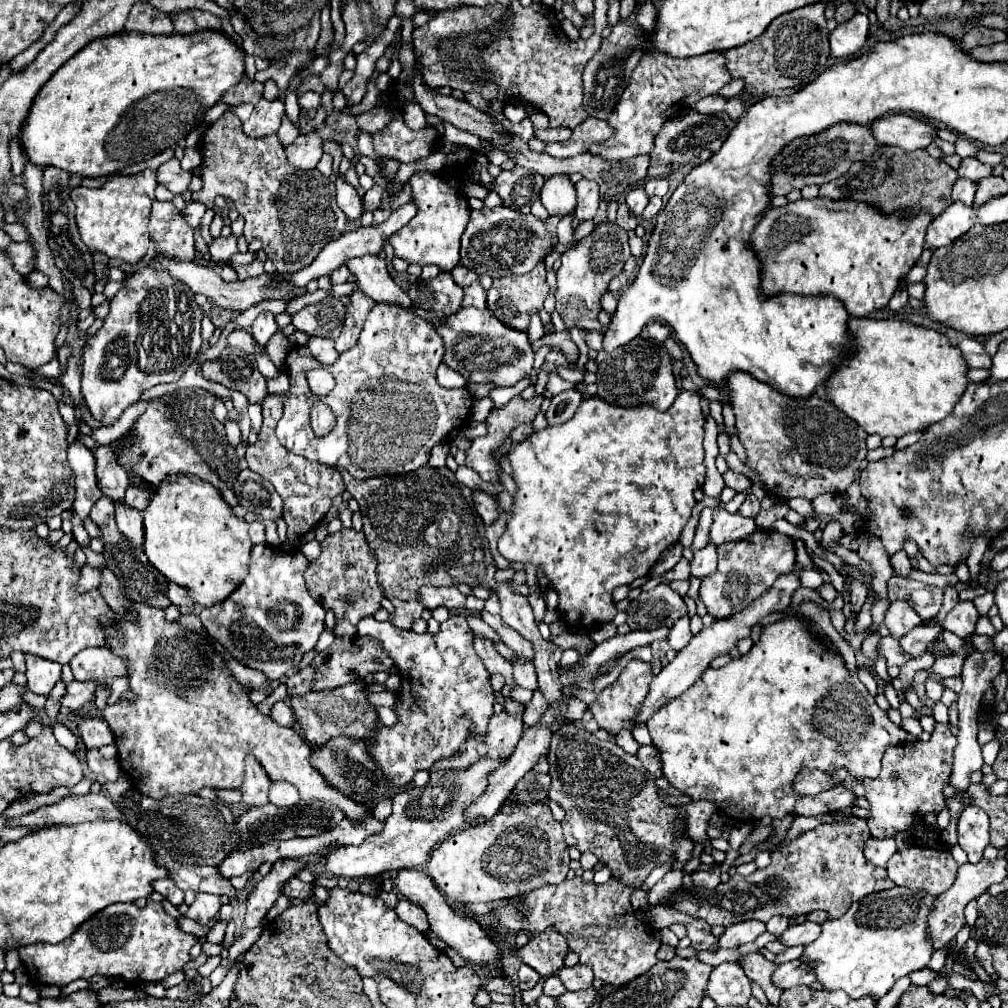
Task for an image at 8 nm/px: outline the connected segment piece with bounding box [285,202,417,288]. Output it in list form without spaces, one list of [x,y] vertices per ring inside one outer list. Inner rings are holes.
[[[407,202],[407,204],[403,204],[397,212],[393,212],[393,214],[389,216],[389,220],[385,220],[385,222],[381,222],[381,224],[371,224],[371,226],[367,226],[367,228],[357,228],[355,232],[347,232],[347,234],[343,234],[341,238],[329,242],[329,244],[319,252],[319,256],[313,260],[311,266],[299,270],[297,274],[285,276],[285,280],[287,280],[293,288],[295,288],[295,286],[307,286],[309,280],[319,278],[319,276],[323,276],[323,274],[331,274],[335,268],[343,266],[347,258],[363,256],[363,254],[379,254],[381,248],[383,248],[383,244],[385,244],[385,240],[389,240],[393,232],[401,230],[401,228],[403,228],[403,226],[415,216],[415,212],[417,212],[417,206],[415,206],[413,202]]]

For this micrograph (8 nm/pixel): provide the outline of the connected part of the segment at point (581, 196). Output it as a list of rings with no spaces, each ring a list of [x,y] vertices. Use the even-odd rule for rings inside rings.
[[[579,180],[575,184],[575,190],[577,190],[577,206],[575,206],[573,216],[577,220],[591,220],[601,202],[599,186],[595,186],[595,182],[591,180]]]

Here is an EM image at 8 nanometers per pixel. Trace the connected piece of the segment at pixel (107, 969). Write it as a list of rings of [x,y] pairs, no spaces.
[[[159,902],[147,904],[145,908],[137,908],[135,904],[111,904],[91,916],[61,944],[23,946],[19,948],[19,956],[35,984],[67,986],[73,980],[87,980],[95,974],[121,978],[127,984],[141,984],[161,982],[165,976],[181,970],[191,960],[189,950],[195,942],[197,938],[185,934]]]

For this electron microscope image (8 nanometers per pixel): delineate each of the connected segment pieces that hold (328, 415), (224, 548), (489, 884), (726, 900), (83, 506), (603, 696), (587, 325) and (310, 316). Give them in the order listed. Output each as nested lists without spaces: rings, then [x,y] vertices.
[[[325,404],[311,406],[311,428],[317,436],[329,434],[335,426],[335,414]]]
[[[173,474],[157,488],[155,498],[151,498],[149,506],[143,510],[145,518],[145,554],[151,566],[159,570],[167,580],[183,586],[189,598],[209,608],[229,598],[229,594],[245,580],[249,570],[249,556],[253,542],[249,540],[249,522],[245,518],[237,518],[231,506],[225,504],[221,492],[215,486],[203,482],[201,478],[191,478],[185,474]]]
[[[547,802],[533,804],[511,804],[511,812],[499,810],[491,820],[471,830],[461,830],[453,834],[447,842],[441,842],[427,862],[427,874],[435,880],[435,886],[451,902],[493,902],[501,898],[511,898],[515,894],[525,894],[547,884],[559,884],[569,872],[569,852],[563,838],[561,824],[553,820]]]
[[[861,818],[821,824],[815,830],[803,832],[791,842],[783,842],[779,850],[773,850],[771,864],[765,870],[755,870],[747,878],[735,874],[729,882],[721,882],[715,890],[693,886],[689,874],[683,874],[681,870],[669,870],[647,892],[649,906],[671,906],[681,914],[703,918],[711,926],[731,926],[735,922],[751,918],[767,922],[775,914],[797,916],[809,914],[813,910],[825,910],[831,918],[839,918],[839,914],[843,914],[843,910],[847,910],[851,902],[895,886],[885,868],[874,866],[865,860],[863,840],[868,838],[862,831],[868,833],[867,822]]]
[[[77,440],[69,446],[67,454],[69,454],[69,462],[73,464],[75,488],[77,488],[73,510],[81,520],[85,520],[93,504],[103,496],[95,478],[95,458],[93,458],[93,452],[81,446]]]
[[[631,662],[631,666],[627,666],[620,677],[607,686],[605,690],[601,690],[597,702],[589,708],[593,712],[593,718],[597,720],[597,724],[607,730],[609,734],[619,734],[621,730],[629,730],[633,724],[635,724],[635,718],[637,718],[637,712],[643,704],[643,700],[647,698],[647,692],[649,692],[649,684],[653,680],[653,674],[651,674],[651,668],[647,662]]]
[[[615,222],[597,224],[589,236],[561,256],[561,268],[557,272],[557,312],[563,316],[567,328],[577,326],[603,334],[607,331],[607,327],[597,320],[597,314],[601,312],[601,294],[607,292],[611,278],[623,270],[629,256],[629,236]]]
[[[325,298],[317,304],[305,306],[293,316],[293,326],[307,336],[323,336],[335,340],[341,332],[345,306],[335,298]]]

